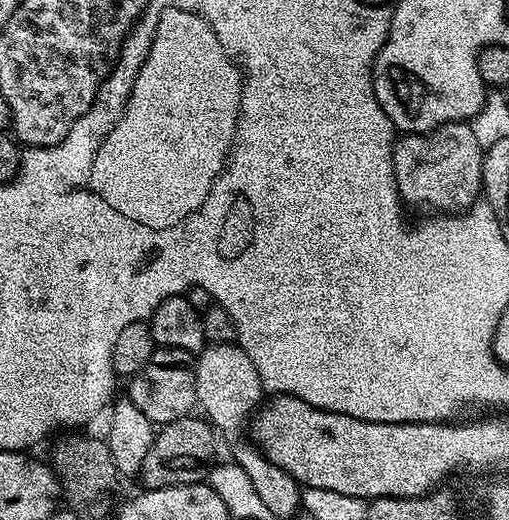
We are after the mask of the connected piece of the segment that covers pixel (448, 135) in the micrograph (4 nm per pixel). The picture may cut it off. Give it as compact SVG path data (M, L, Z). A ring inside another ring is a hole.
M468 122L445 123L423 135L405 133L393 145L393 172L397 193L402 204L430 207L433 213L460 213L469 210L482 194L481 170L485 164L477 132Z

